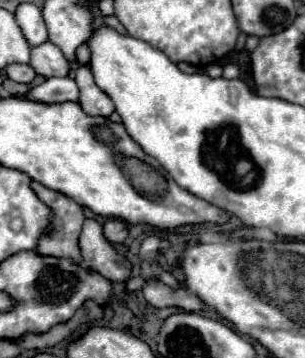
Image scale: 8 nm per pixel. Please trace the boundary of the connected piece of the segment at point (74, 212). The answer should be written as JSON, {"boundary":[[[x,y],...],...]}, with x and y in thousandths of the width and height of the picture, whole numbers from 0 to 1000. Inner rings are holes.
{"boundary":[[[102,508],[102,525],[128,547],[128,559],[141,559],[141,570],[154,570],[174,592],[161,642],[134,654],[121,676],[121,704],[141,715],[220,715],[239,721],[246,732],[266,732],[266,709],[252,687],[252,665],[279,620],[266,575],[233,553],[207,547],[200,536],[174,536],[128,508]]]}

